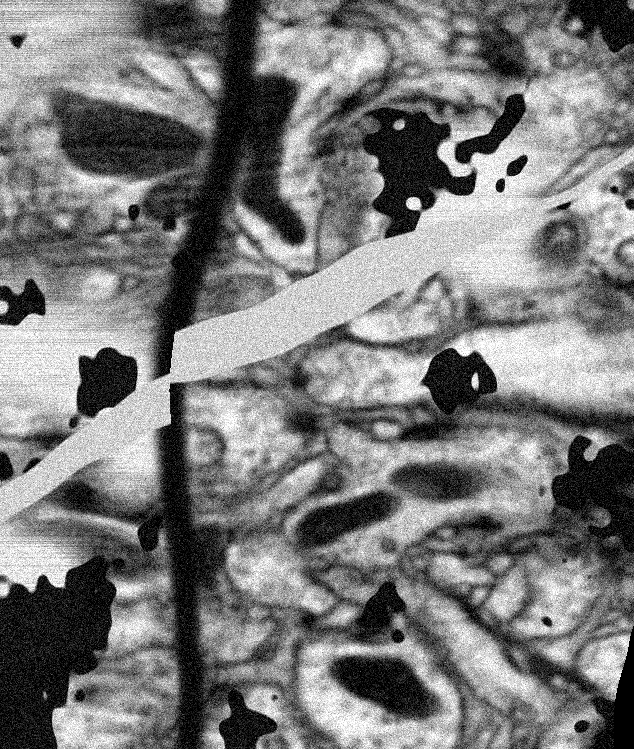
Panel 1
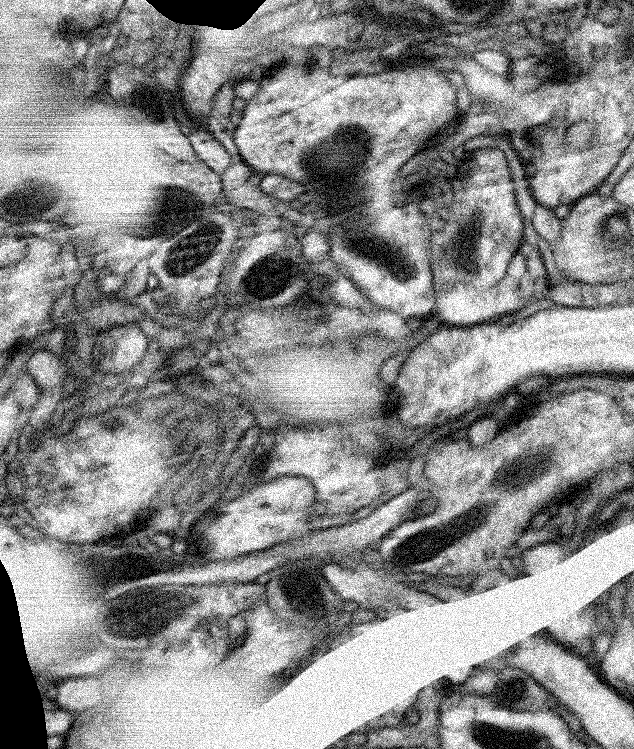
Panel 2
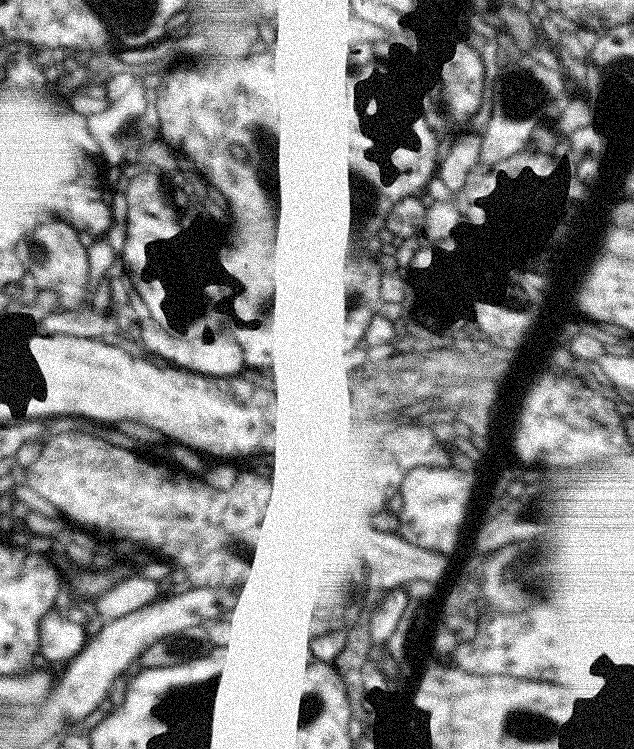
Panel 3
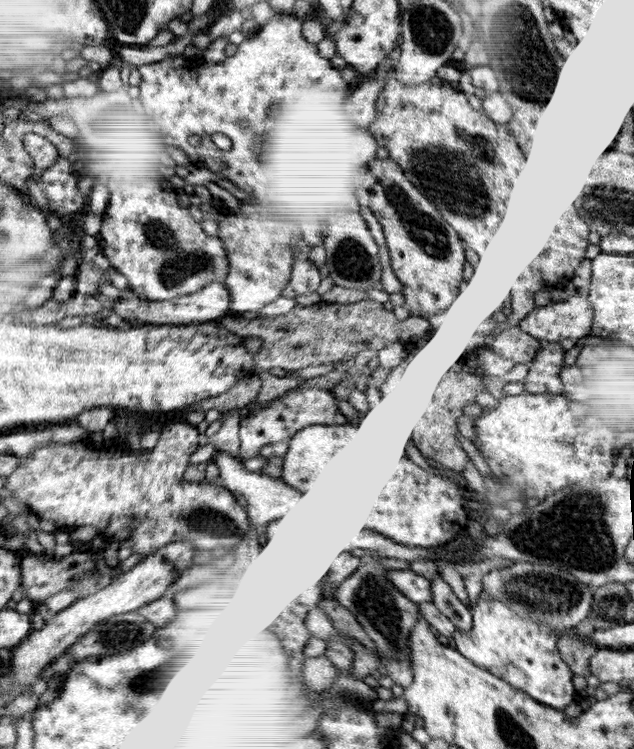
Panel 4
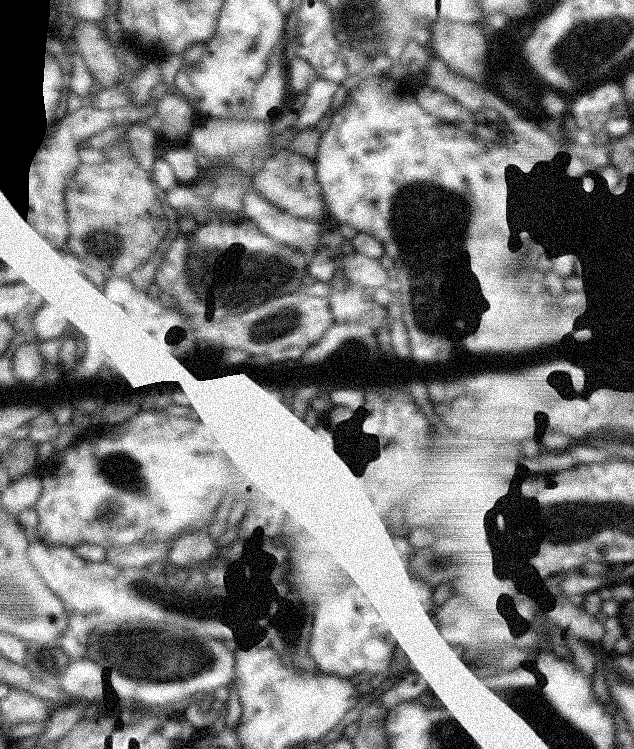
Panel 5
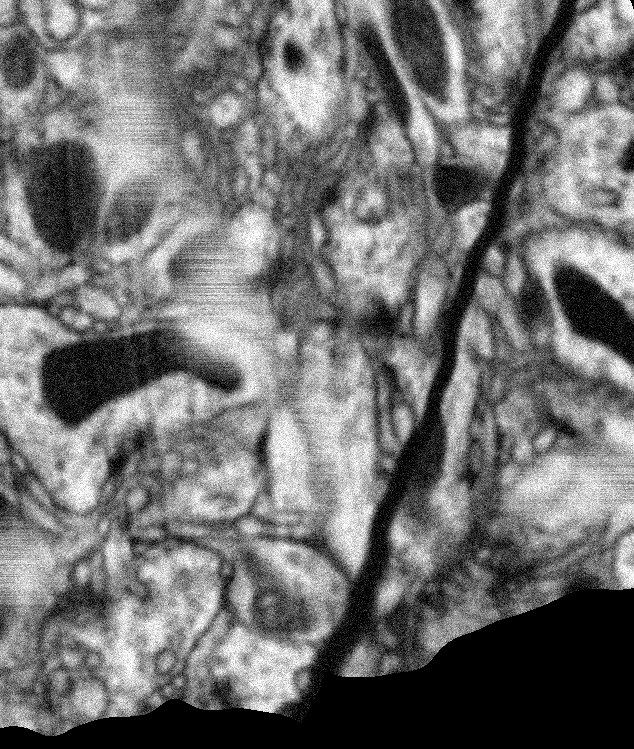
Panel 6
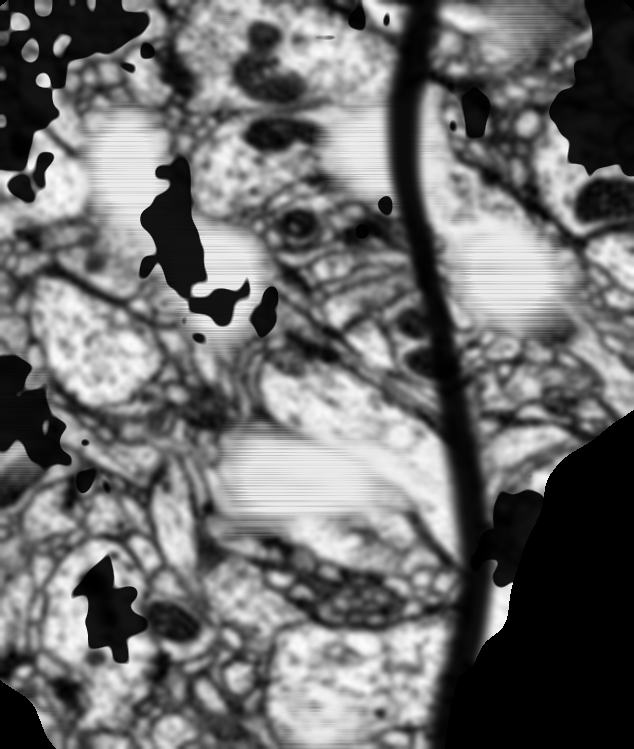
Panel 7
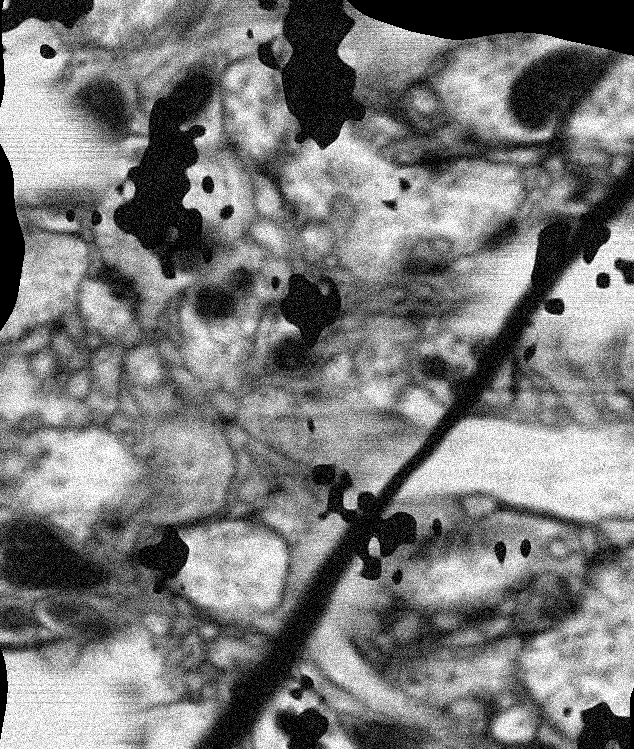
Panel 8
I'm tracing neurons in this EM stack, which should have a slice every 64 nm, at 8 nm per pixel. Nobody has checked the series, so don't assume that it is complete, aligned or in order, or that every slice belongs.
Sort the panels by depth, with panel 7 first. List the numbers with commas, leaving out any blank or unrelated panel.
7, 8, 4, 3, 2, 1, 6, 5

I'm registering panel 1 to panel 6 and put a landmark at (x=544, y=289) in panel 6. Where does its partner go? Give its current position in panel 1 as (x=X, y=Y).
(x=357, y=642)

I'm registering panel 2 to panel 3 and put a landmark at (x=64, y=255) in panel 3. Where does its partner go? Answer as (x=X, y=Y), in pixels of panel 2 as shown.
(x=589, y=228)

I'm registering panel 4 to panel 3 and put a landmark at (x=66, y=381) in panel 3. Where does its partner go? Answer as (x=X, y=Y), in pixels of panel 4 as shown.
(x=34, y=381)

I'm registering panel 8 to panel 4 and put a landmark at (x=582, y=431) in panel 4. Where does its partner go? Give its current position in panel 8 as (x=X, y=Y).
(x=38, y=463)

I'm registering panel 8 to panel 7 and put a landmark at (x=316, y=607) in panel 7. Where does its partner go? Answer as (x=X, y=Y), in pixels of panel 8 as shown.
(x=516, y=627)

